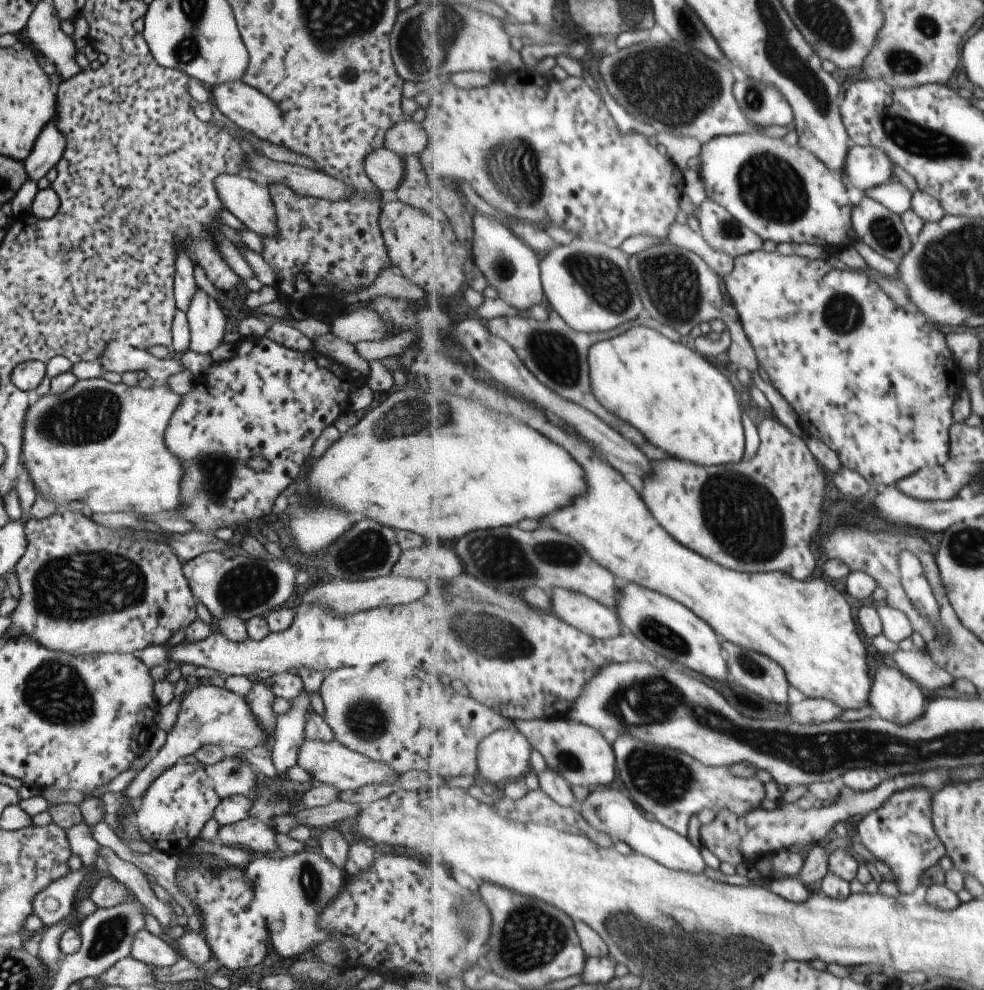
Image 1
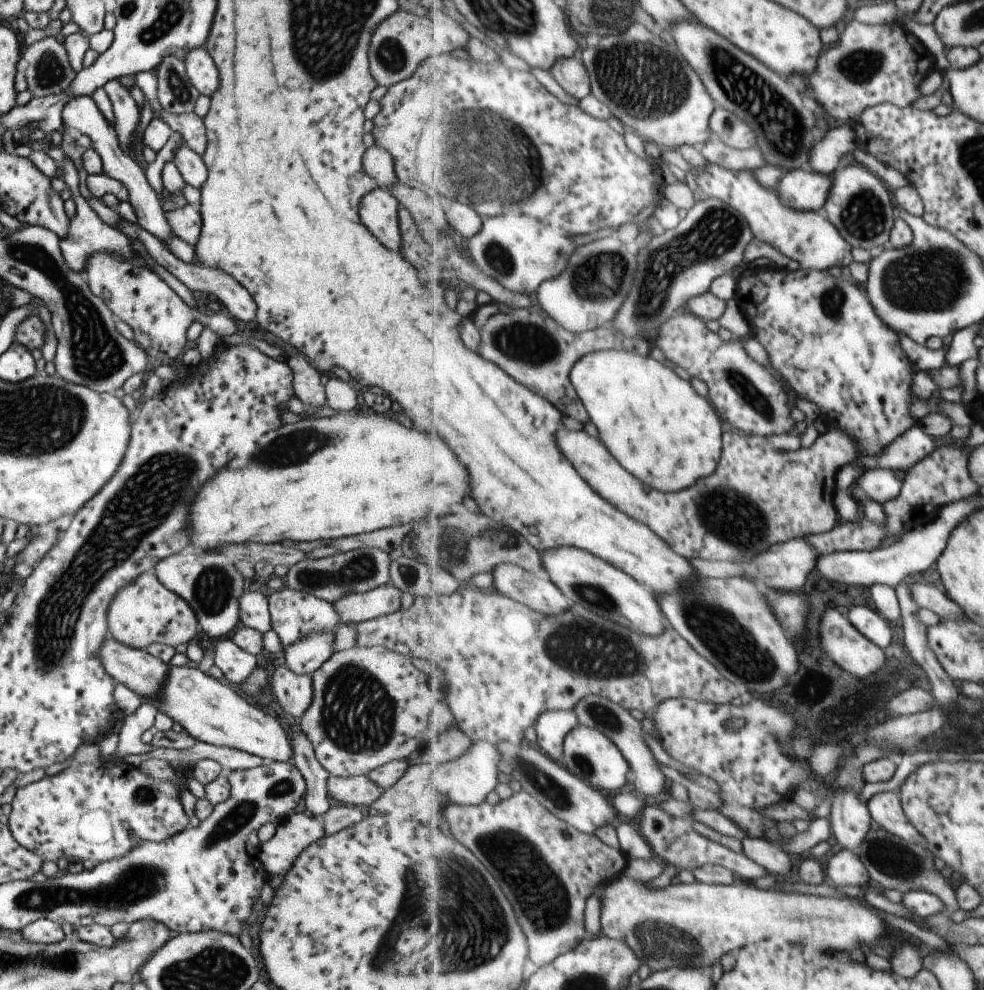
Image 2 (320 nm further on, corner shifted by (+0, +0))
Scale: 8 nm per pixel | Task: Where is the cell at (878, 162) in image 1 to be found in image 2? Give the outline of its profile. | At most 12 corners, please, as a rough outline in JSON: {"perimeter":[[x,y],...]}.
{"perimeter":[[795,169],[777,186],[786,207],[820,211],[832,178]]}

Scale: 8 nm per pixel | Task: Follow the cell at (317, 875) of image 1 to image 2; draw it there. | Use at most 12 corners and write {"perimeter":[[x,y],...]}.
{"perimeter":[[307,812],[285,815],[259,844],[267,876],[283,876],[324,834]]}

